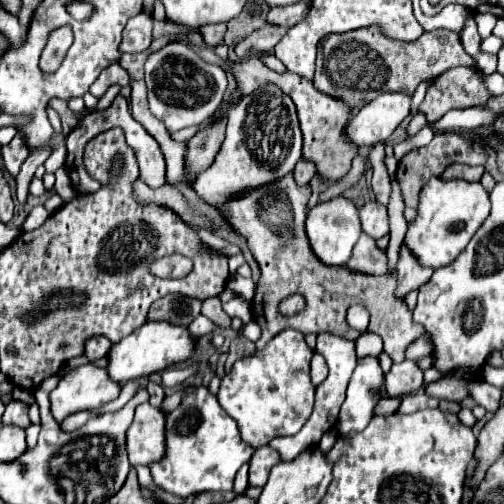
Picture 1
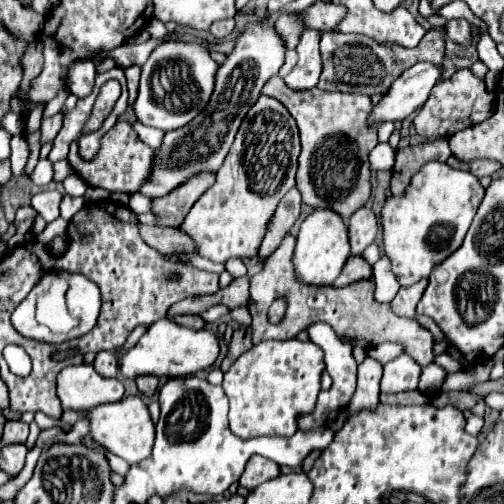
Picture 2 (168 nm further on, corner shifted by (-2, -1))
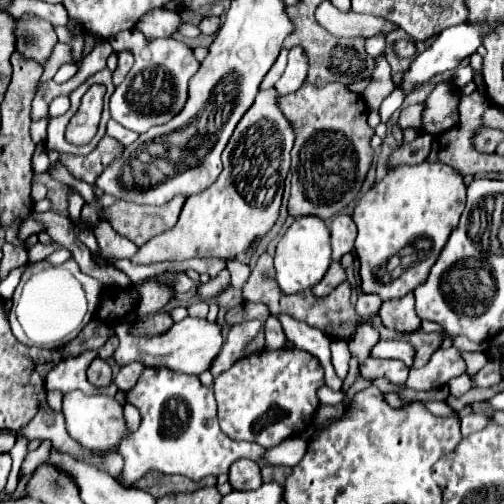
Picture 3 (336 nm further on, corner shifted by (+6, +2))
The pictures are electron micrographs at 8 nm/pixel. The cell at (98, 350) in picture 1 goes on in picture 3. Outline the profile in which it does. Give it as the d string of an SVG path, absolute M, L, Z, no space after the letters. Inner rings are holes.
M96 357L90 363L90 367L88 367L88 381L92 385L110 385L112 383L112 369L110 369L110 365L104 359Z

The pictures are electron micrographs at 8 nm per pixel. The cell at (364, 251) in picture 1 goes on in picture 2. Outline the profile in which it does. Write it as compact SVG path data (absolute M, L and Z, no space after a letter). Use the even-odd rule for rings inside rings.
M350 256L342 268L342 274L338 276L338 280L332 286L342 288L342 286L348 286L352 282L370 278L370 274L372 274L372 266L366 260L362 260L360 256Z

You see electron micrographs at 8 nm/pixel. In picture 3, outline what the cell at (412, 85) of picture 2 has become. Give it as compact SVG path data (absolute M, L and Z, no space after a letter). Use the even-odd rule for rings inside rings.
M462 23L462 25L456 25L456 27L444 29L444 31L436 37L436 41L432 43L432 47L428 47L424 53L420 53L420 55L416 55L416 57L412 59L410 67L402 73L402 81L400 81L398 87L400 87L404 93L410 93L410 91L414 91L416 85L430 81L434 75L456 69L458 63L460 63L464 57L476 53L476 49L482 45L482 37L484 37L486 33L488 33L488 27L486 27L486 25L470 25L470 23Z

